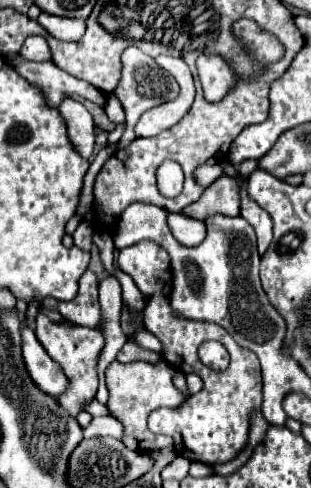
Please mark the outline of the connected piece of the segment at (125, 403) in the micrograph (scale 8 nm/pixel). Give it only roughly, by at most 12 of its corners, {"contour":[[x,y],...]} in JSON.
{"contour":[[167,360],[113,362],[109,412],[123,444],[143,454],[171,448],[147,416],[183,402]]}

